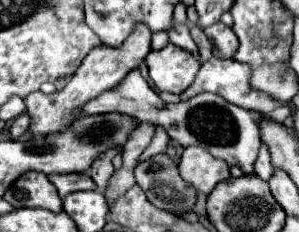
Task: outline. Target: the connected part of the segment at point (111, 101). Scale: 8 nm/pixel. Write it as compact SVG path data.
M137 69L131 71L119 87L115 87L113 91L105 91L103 95L87 103L85 113L121 113L137 121L161 125L175 143L181 143L181 147L199 145L203 149L209 149L213 157L225 159L229 165L239 165L243 173L253 173L253 163L261 147L257 121L247 109L235 107L213 93L201 93L189 101L165 103L161 101L157 91L147 85Z

